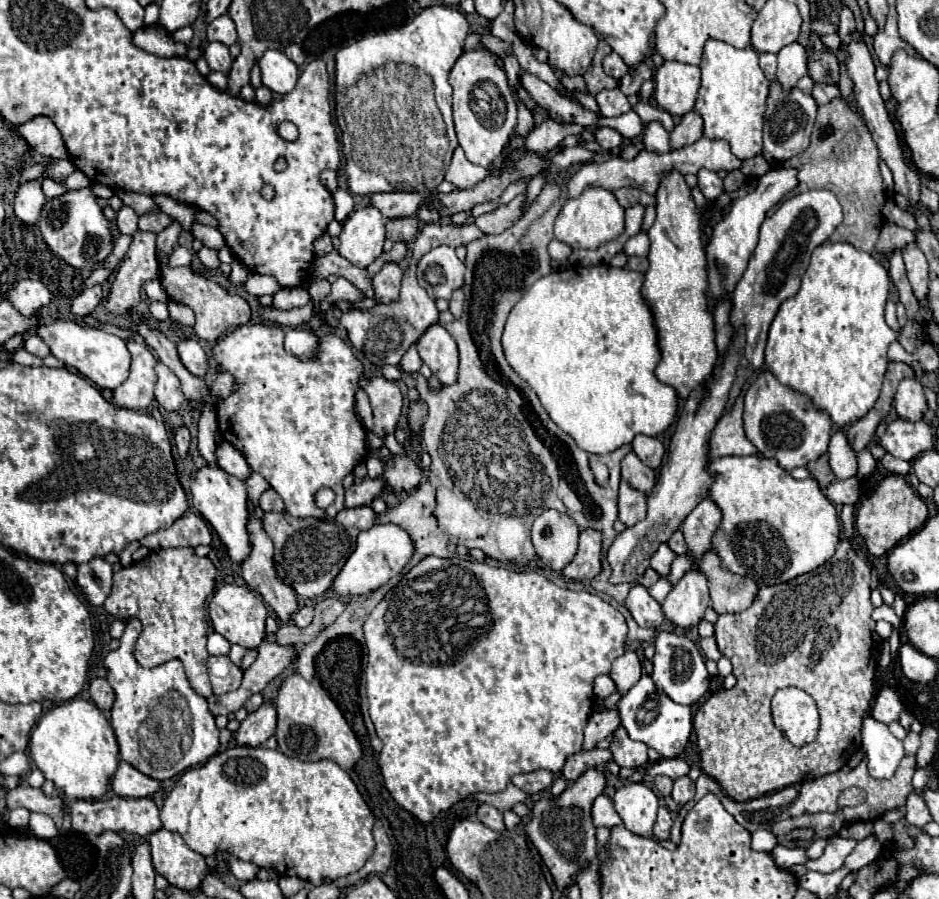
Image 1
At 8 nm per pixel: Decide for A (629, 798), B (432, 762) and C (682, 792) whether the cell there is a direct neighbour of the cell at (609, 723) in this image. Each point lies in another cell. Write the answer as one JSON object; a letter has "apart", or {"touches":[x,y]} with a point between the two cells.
{"A":"apart","B":{"touches":[584,729]},"C":"apart"}

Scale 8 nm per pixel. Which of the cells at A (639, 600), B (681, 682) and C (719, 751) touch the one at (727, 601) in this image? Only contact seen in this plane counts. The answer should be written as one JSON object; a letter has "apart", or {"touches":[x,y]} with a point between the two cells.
{"A":"apart","B":"apart","C":{"touches":[743,610]}}

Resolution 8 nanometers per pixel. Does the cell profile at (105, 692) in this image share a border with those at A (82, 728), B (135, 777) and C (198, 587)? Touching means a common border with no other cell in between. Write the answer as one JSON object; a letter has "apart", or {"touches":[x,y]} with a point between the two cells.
{"A":{"touches":[99,709]},"B":"apart","C":"apart"}

